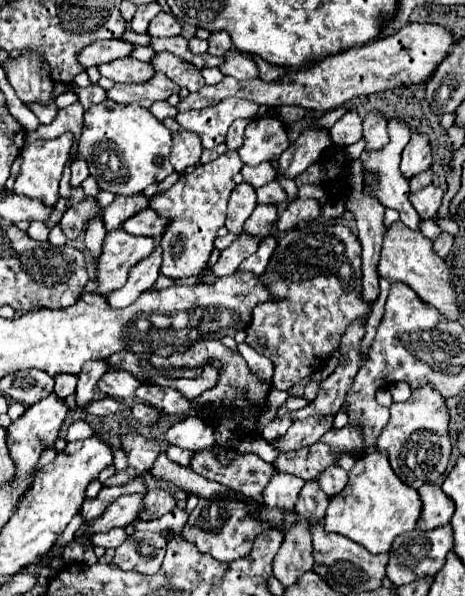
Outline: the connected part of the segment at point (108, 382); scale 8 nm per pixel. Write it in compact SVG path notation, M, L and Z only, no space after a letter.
M109 370L103 374L103 378L97 382L99 390L103 390L107 396L113 398L135 398L135 388L139 388L139 380L131 376L131 372L125 370Z

